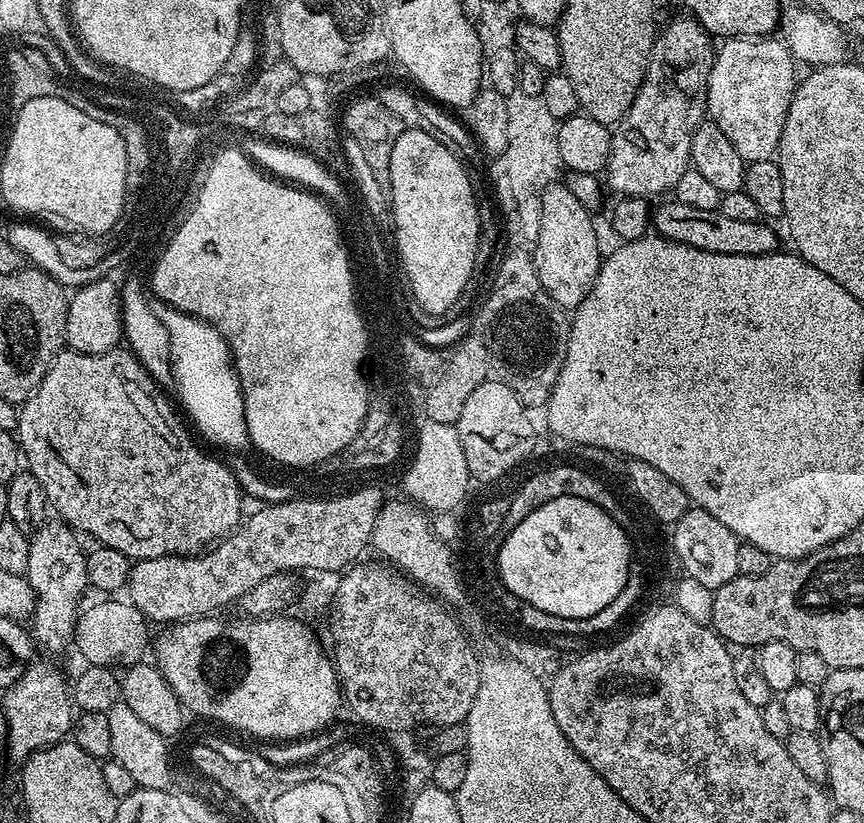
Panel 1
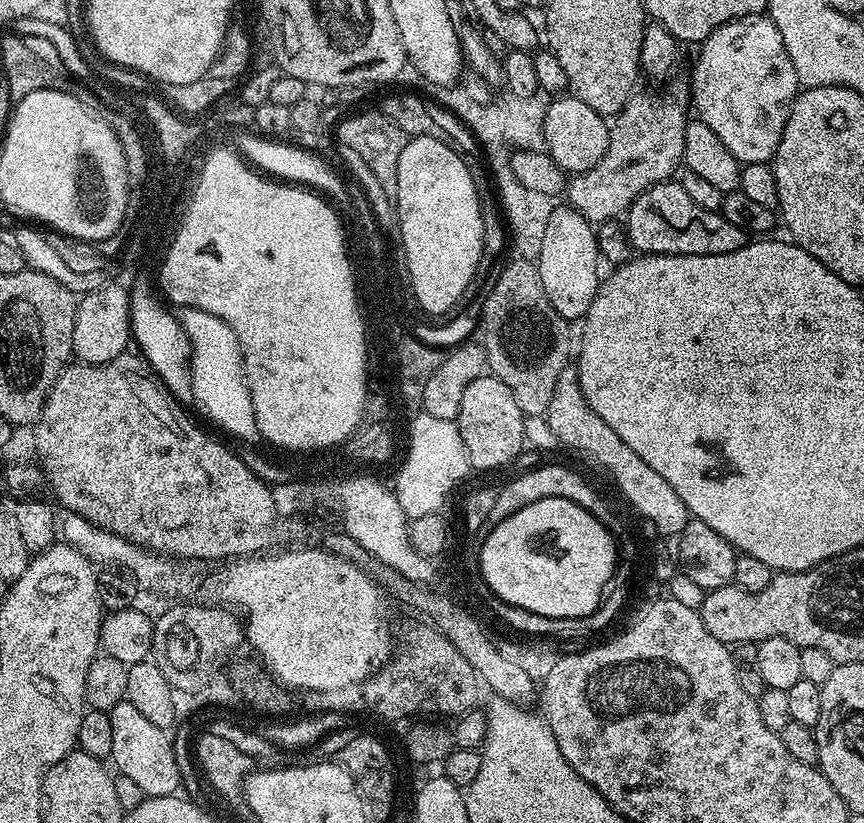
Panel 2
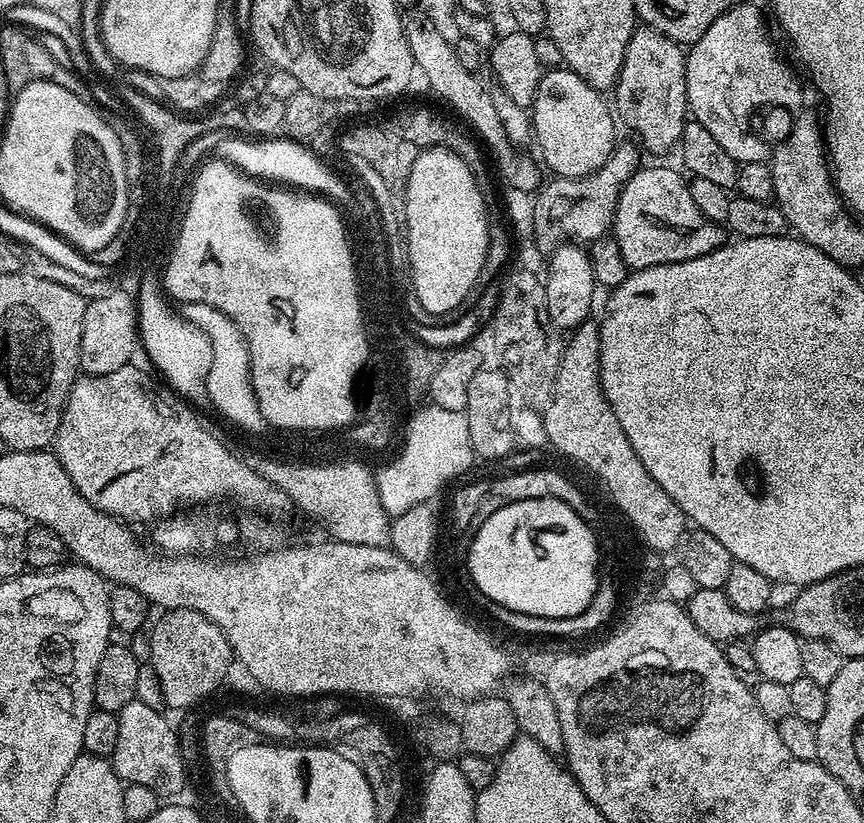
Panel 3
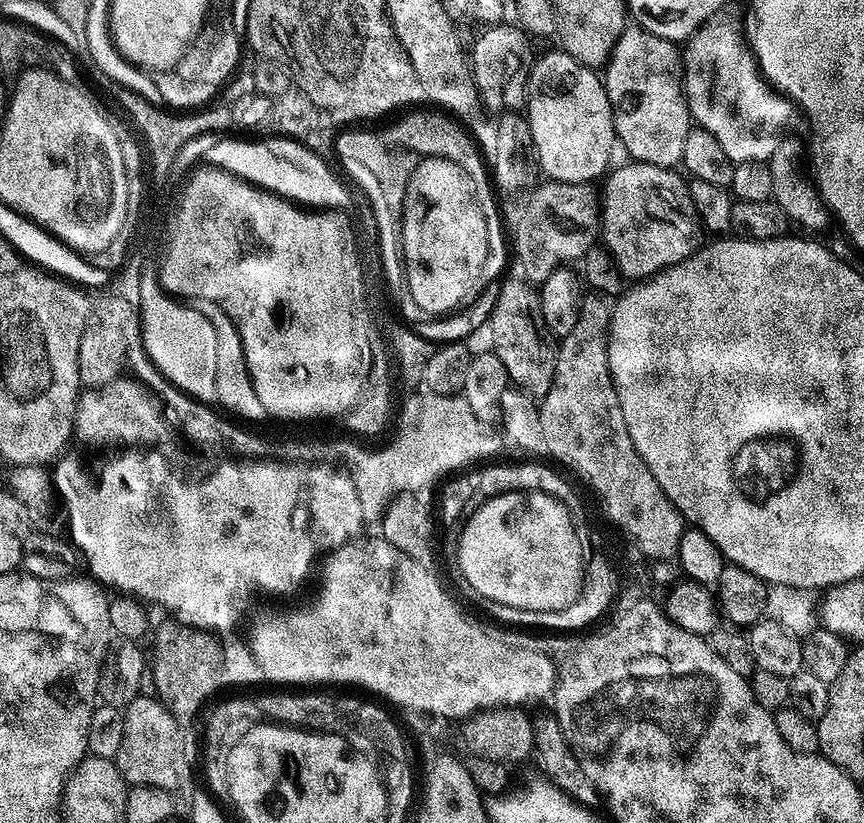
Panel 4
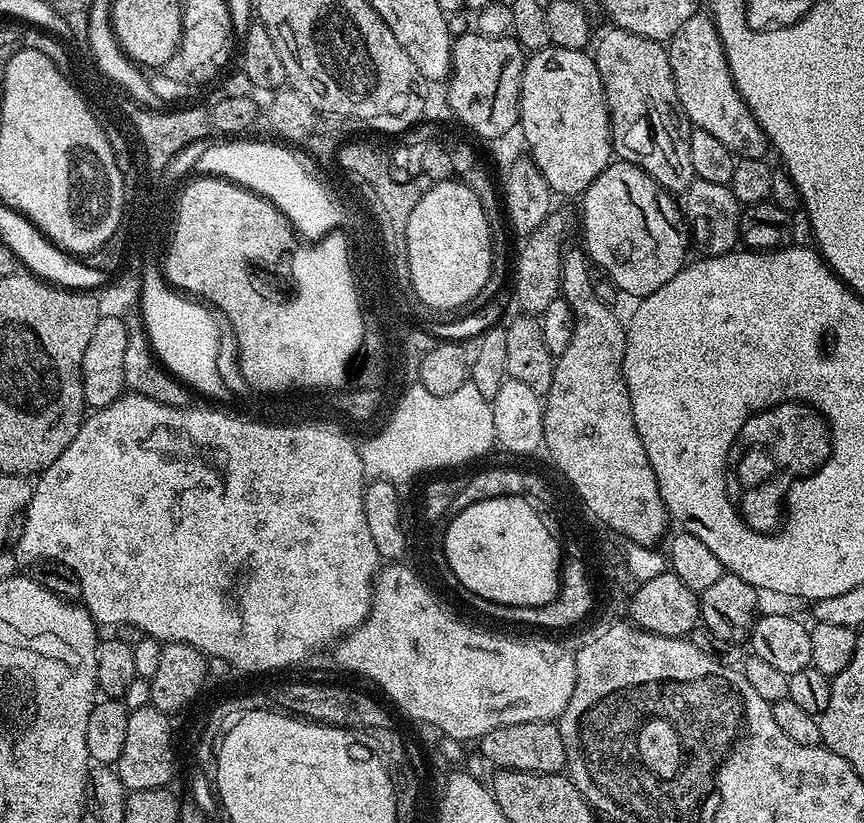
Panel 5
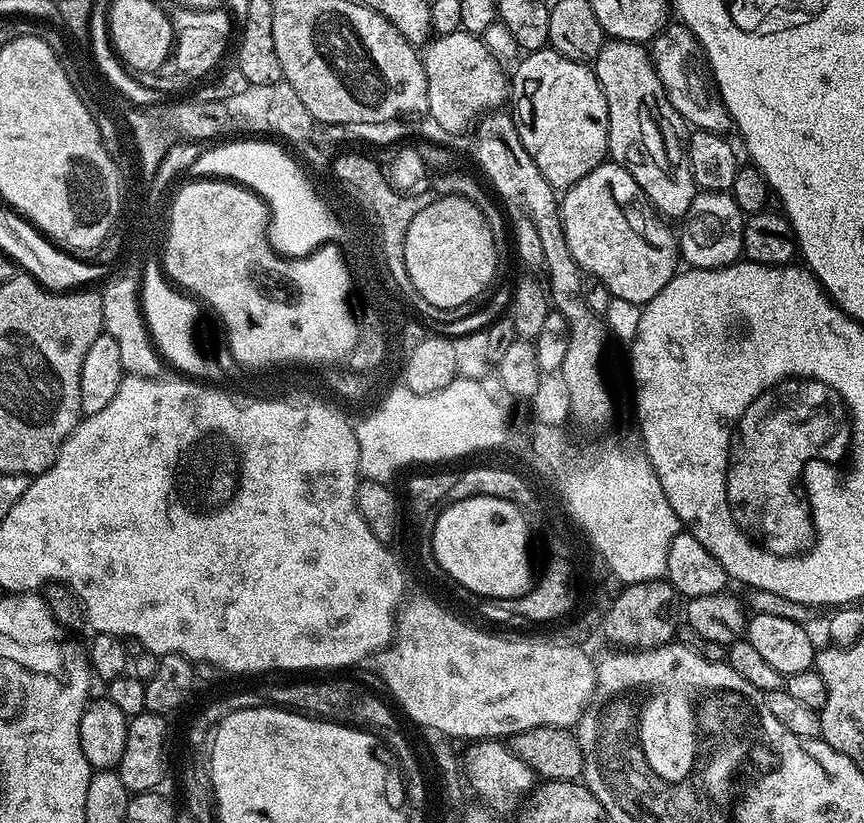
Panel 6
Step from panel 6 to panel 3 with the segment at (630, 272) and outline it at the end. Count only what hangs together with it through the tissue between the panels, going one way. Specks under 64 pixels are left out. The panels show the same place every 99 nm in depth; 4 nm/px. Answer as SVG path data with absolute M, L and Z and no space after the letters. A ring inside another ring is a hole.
M644 166L631 176L620 191L610 232L616 237L618 250L622 250L622 258L629 269L702 258L702 254L710 254L726 243L725 229L717 221L706 218L706 214L694 206L688 180L677 172L672 168Z

